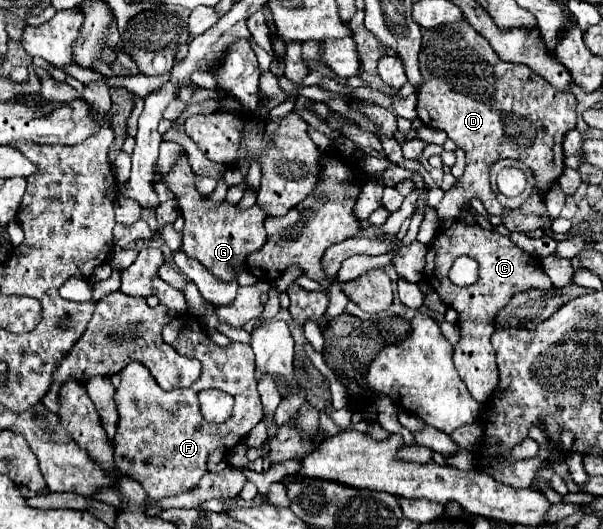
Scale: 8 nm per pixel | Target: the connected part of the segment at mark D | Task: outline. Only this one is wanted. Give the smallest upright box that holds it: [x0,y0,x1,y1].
[417,20,579,228]

